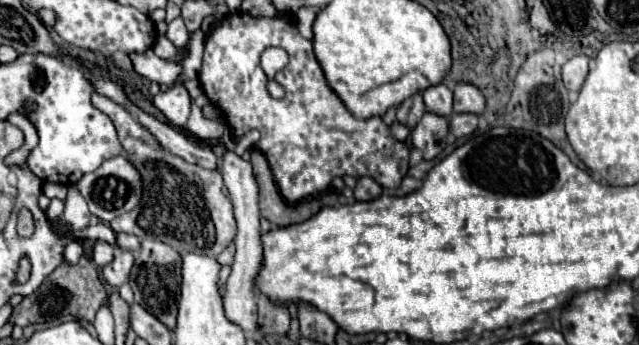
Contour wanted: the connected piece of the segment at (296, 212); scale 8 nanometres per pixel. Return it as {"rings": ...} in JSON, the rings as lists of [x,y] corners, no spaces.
{"rings":[[[257,149],[251,151],[251,165],[253,165],[253,173],[257,177],[259,191],[261,191],[261,215],[277,227],[289,227],[293,223],[303,223],[305,219],[309,219],[317,211],[321,211],[323,205],[325,207],[339,205],[335,193],[325,193],[325,195],[307,199],[299,205],[287,205],[283,201],[283,197],[279,195],[279,191],[275,189],[271,169],[267,165],[267,159],[261,155],[261,151],[257,151]]]}

